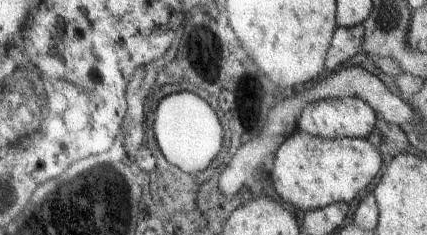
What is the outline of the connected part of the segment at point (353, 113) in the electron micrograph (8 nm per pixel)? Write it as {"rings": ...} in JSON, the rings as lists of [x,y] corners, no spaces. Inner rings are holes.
{"rings":[[[358,97],[327,98],[308,103],[299,112],[297,130],[320,138],[364,138],[376,125],[376,114],[364,100]]]}

